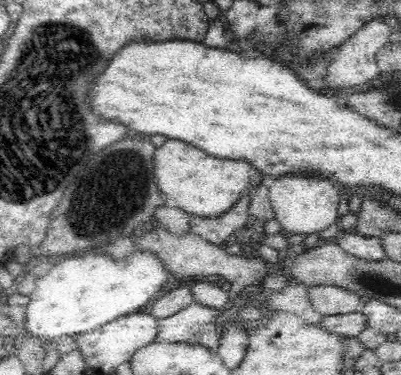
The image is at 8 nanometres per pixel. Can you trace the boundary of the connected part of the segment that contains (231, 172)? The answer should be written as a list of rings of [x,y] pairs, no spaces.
[[[167,139],[161,147],[155,149],[153,166],[156,185],[167,202],[196,217],[220,217],[220,215],[224,215],[240,199],[240,195],[246,192],[254,172],[254,167],[247,161],[220,159],[185,141],[172,139]]]

